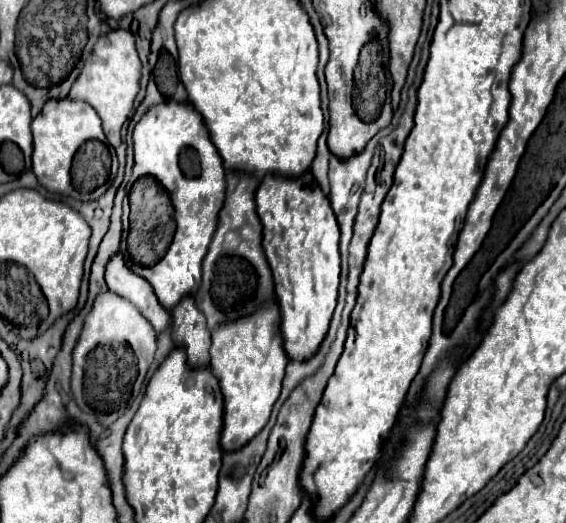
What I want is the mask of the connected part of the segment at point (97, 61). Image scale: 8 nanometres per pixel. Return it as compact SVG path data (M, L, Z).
M109 30L99 36L89 62L85 62L85 70L77 76L77 82L71 86L69 96L89 102L99 118L103 120L103 132L111 146L119 146L121 142L121 126L129 118L133 110L133 100L139 92L141 78L141 62L135 50L135 38L129 30Z

